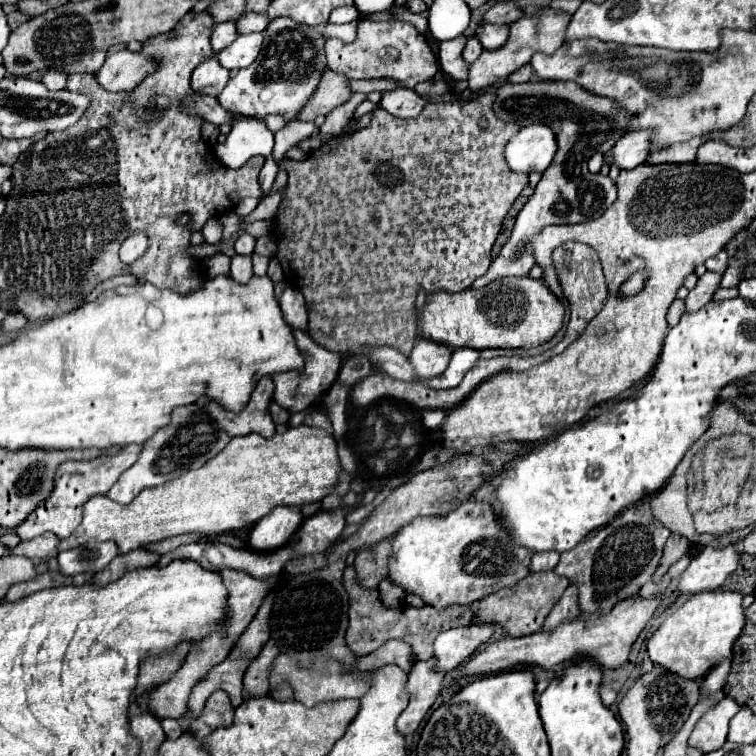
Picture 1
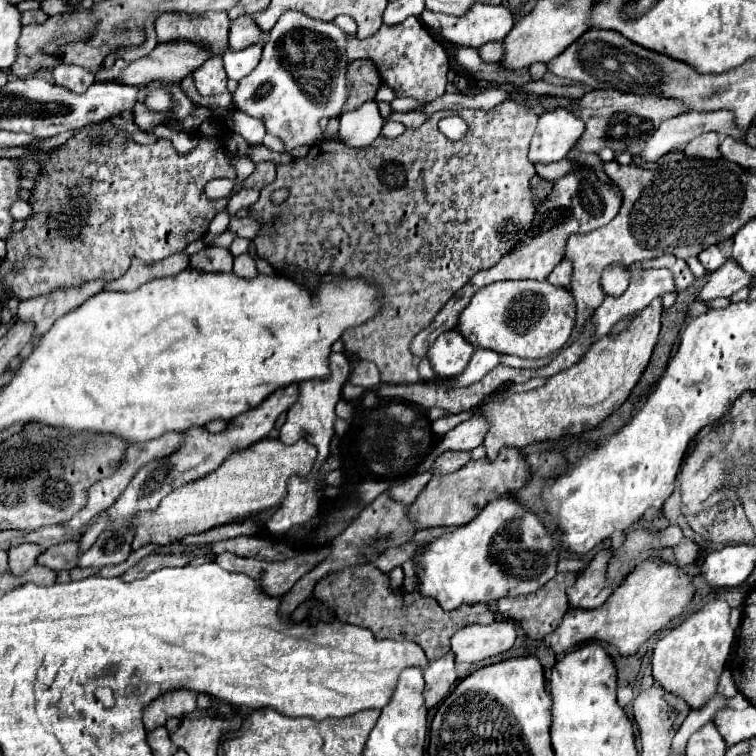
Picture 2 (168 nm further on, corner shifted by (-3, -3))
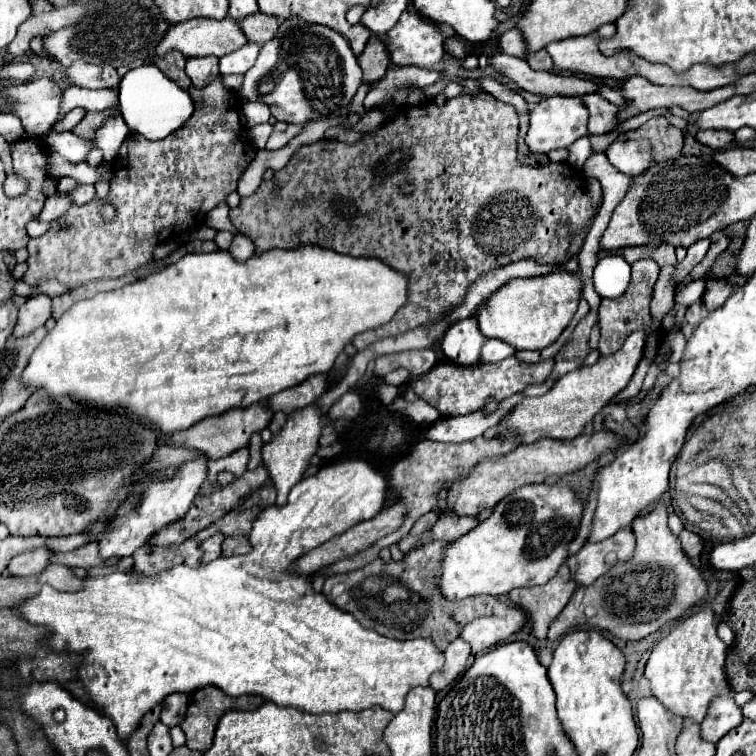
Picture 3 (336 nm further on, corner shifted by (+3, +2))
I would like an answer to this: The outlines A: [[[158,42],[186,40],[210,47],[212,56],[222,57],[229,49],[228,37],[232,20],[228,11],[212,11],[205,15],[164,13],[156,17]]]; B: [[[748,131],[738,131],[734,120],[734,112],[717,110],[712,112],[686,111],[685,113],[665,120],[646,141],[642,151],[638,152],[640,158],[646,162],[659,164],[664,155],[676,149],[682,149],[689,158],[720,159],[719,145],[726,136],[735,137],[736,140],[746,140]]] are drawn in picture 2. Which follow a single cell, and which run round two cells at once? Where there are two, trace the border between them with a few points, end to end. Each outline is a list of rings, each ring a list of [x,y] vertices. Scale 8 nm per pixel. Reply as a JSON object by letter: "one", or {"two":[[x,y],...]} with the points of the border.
{"A":"one","B":{"two":[[723,137],[716,131],[707,131],[697,135],[682,149]]}}

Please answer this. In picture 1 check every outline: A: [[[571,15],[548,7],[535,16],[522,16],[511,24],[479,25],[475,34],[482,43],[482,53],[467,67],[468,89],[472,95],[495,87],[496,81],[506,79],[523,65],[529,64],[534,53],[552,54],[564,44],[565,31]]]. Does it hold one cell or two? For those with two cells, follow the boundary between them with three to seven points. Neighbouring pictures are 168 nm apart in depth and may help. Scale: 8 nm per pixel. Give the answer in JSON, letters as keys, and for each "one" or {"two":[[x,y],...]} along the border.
{"A":{"two":[[509,24],[507,40],[497,48],[483,50]]}}

